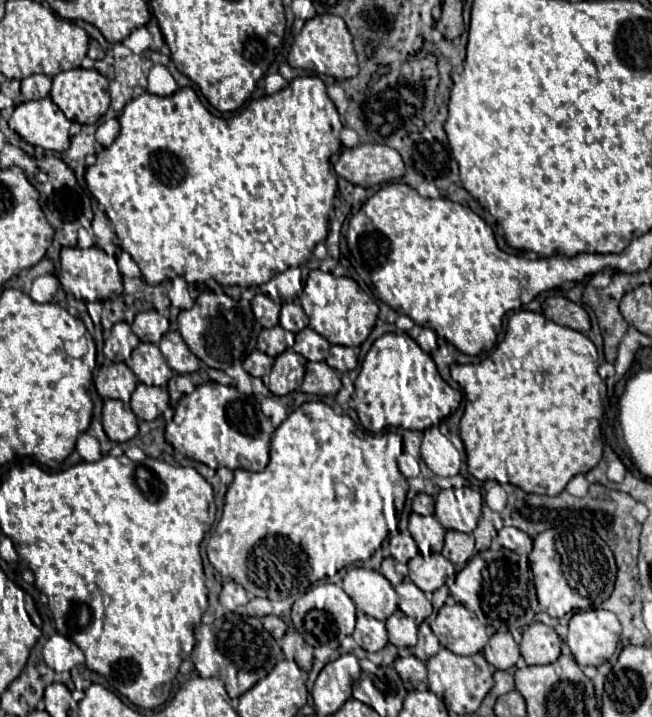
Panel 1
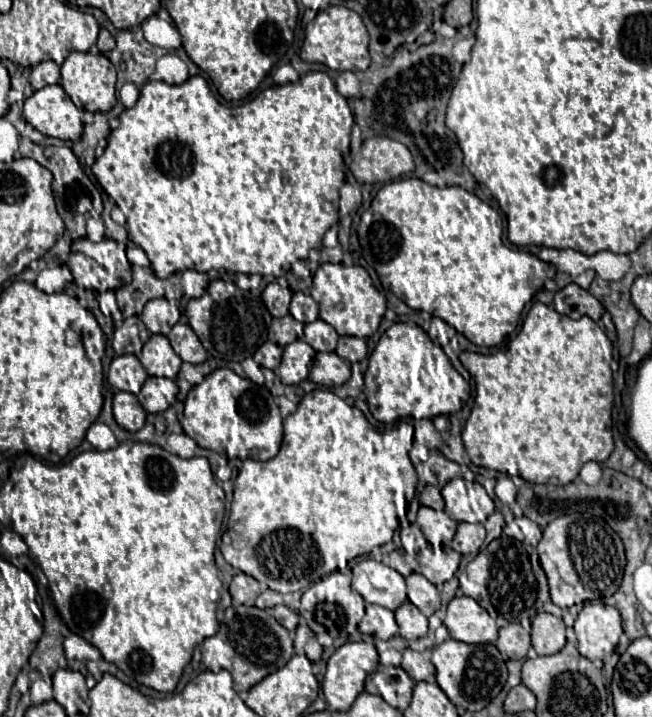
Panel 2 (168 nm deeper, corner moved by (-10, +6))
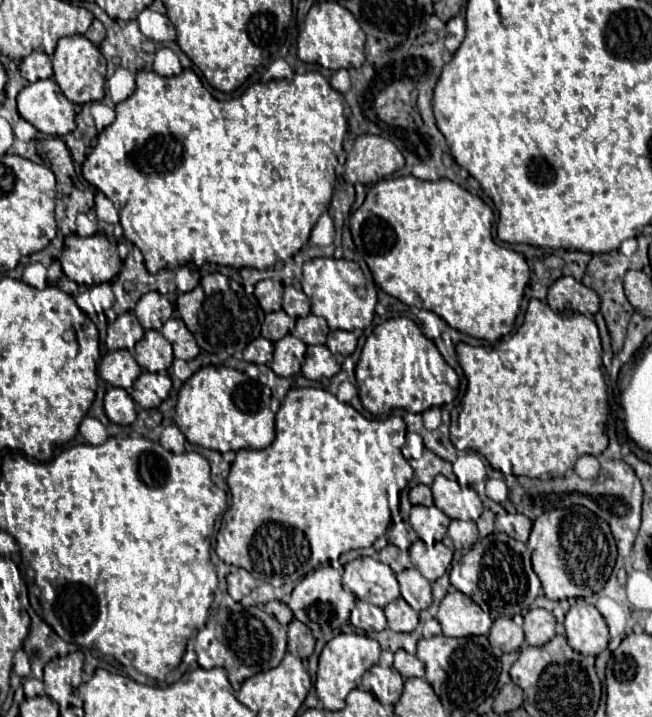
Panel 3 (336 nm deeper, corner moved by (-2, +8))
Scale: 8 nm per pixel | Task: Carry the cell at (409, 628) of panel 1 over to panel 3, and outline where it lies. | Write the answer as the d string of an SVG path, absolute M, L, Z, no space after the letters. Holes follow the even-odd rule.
M403 598L393 600L383 610L385 610L385 616L387 616L389 628L395 630L395 632L413 632L417 622L419 622L417 612L411 612L411 608L407 608L407 602Z

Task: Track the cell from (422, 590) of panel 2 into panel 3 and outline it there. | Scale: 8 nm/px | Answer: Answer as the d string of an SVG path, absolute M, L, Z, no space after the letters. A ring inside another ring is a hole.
M407 568L407 570L399 572L397 580L401 586L401 596L415 612L421 612L431 606L431 602L433 602L431 584L421 576L421 572L417 568Z

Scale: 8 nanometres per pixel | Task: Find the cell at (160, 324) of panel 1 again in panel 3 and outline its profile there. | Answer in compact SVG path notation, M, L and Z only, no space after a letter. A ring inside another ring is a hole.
M147 292L139 298L135 306L135 316L145 330L161 330L163 322L174 312L171 302L159 292Z

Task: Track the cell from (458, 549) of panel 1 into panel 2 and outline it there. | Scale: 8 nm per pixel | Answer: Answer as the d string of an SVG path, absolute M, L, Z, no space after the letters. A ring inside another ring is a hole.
M461 522L450 546L460 554L473 554L475 556L481 550L483 540L485 540L483 524Z

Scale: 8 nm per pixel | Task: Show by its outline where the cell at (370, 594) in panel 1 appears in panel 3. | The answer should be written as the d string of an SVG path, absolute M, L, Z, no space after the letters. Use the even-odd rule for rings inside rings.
M369 556L355 558L345 564L343 586L349 588L359 600L383 608L399 598L399 582L393 570Z

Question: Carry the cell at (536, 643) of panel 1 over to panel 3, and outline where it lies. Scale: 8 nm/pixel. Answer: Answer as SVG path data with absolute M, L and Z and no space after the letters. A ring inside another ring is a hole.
M531 608L525 614L525 640L531 646L543 646L555 636L555 616L543 608Z

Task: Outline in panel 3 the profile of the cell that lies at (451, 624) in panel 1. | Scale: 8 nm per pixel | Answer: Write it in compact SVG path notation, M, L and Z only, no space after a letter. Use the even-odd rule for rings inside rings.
M449 592L439 606L437 620L445 636L487 636L493 620L479 604L475 604L463 592Z

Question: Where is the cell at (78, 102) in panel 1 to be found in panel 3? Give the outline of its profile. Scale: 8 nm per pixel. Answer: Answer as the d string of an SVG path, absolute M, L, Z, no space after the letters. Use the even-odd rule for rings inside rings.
M67 36L61 38L55 54L53 54L53 76L57 76L57 84L63 90L63 94L75 102L75 104L87 104L87 102L99 102L105 96L105 72L107 64L99 48L89 42L85 36Z

